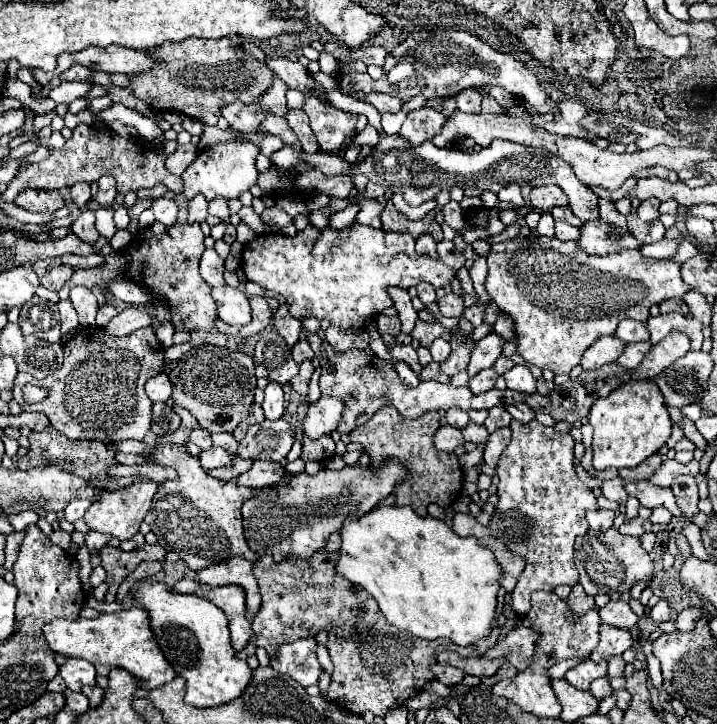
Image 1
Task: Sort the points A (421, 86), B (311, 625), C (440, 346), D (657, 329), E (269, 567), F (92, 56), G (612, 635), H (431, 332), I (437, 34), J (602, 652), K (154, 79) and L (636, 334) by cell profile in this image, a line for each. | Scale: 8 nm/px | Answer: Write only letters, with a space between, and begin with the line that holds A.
A I
B E
C
D
F
G J
H
K
L

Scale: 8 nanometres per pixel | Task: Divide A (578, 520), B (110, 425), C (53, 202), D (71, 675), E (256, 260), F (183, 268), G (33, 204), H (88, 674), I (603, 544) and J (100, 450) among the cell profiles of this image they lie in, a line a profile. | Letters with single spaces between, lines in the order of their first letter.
A
B
C G
D H
E
F
I
J

